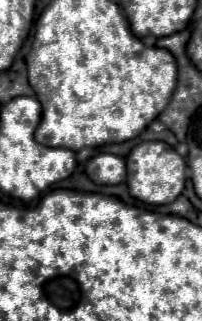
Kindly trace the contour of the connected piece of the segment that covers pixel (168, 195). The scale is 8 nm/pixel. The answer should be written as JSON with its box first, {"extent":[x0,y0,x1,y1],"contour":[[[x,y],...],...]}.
{"extent":[127,142,185,204],"contour":[[[141,142],[127,156],[127,186],[145,204],[171,204],[185,188],[185,160],[167,142]]]}

